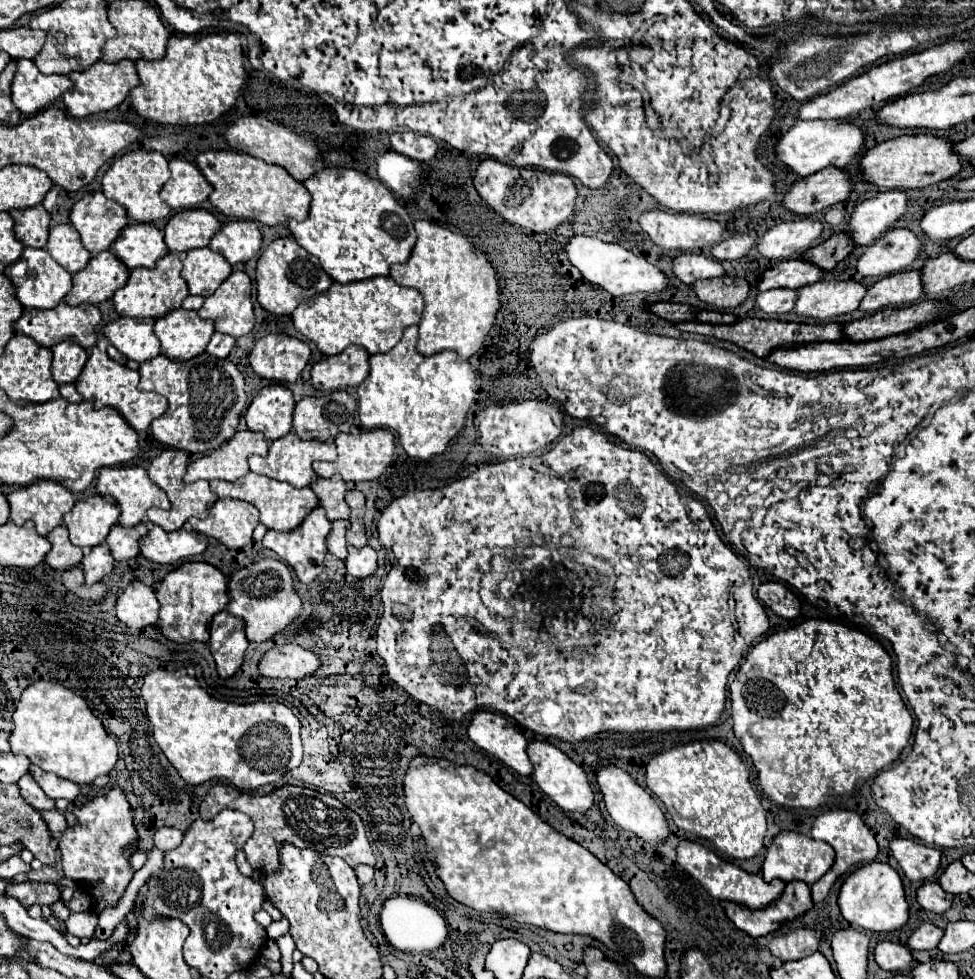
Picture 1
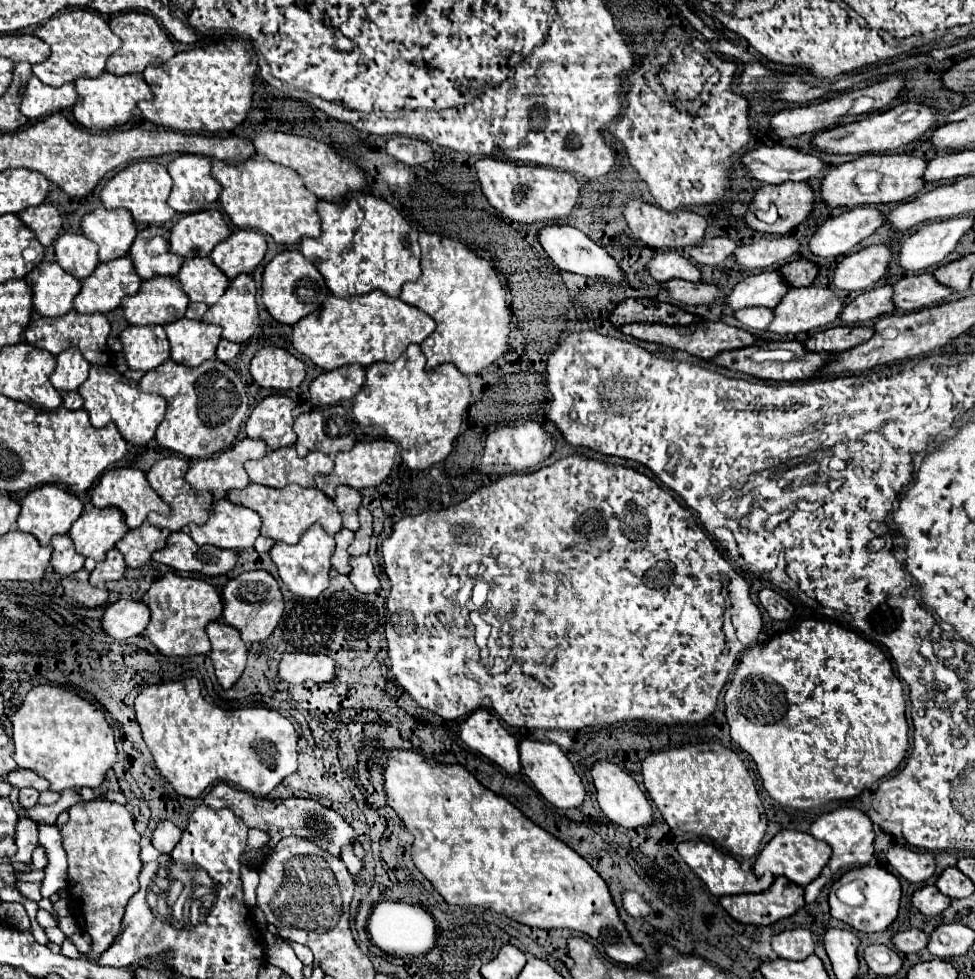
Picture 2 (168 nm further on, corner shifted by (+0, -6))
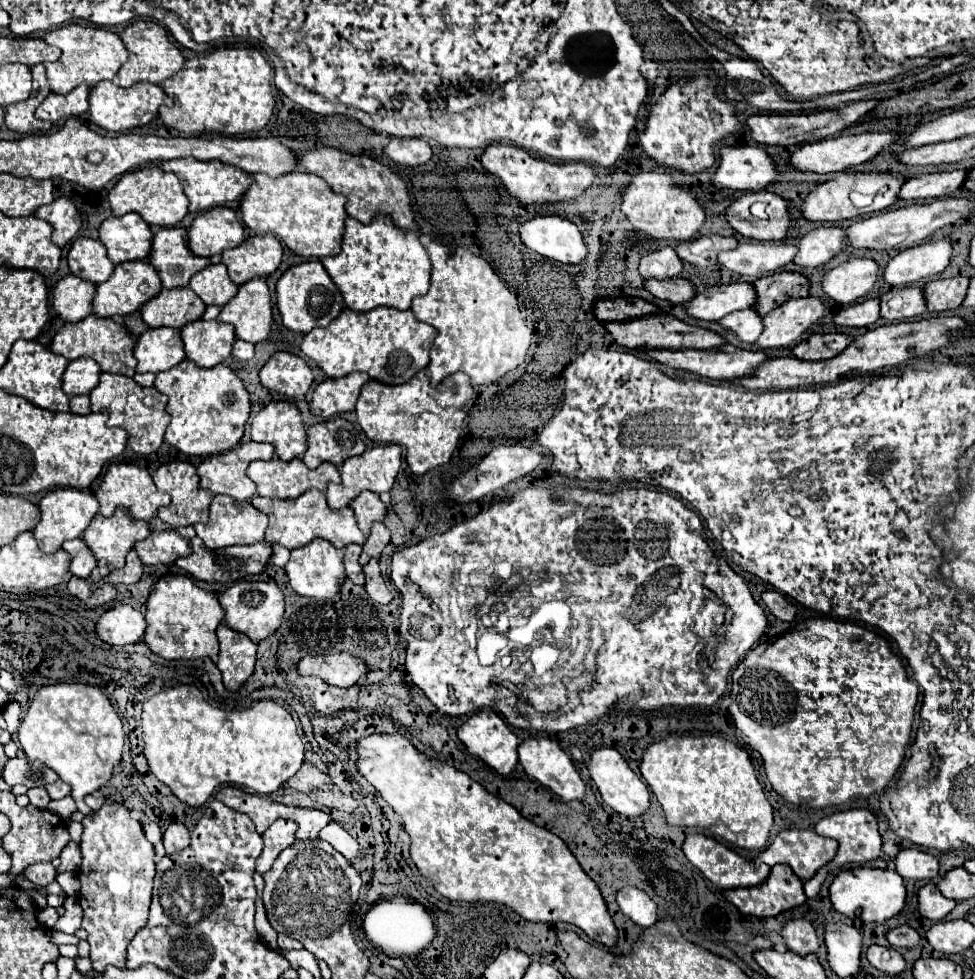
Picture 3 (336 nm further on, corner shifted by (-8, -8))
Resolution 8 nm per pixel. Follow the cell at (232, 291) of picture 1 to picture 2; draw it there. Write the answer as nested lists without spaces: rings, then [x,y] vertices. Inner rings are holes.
[[[249,274],[231,280],[223,298],[213,304],[203,320],[223,328],[223,338],[231,342],[245,342],[259,326],[259,312],[255,302],[255,284]]]

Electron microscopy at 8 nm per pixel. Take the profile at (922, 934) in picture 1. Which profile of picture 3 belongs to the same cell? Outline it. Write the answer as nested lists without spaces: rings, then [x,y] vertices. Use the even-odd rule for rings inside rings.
[[[897,926],[897,928],[889,930],[885,934],[885,938],[889,940],[889,944],[893,948],[903,948],[903,946],[911,948],[911,946],[917,946],[917,942],[919,942],[919,934],[911,926]]]

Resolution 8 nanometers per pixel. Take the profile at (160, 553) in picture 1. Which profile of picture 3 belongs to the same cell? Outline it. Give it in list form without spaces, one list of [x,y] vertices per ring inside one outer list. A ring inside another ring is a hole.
[[[197,536],[191,538],[191,550],[193,550],[191,556],[179,558],[175,564],[197,580],[221,582],[221,584],[231,584],[231,582],[243,580],[245,576],[255,576],[255,574],[265,572],[267,562],[273,554],[271,546],[265,544],[265,542],[257,542],[257,544],[249,544],[249,546],[231,546],[231,548],[209,550],[209,548],[205,548],[205,544],[201,544],[201,540]]]

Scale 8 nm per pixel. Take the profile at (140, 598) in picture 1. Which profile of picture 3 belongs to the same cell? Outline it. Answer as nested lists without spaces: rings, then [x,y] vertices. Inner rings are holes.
[[[131,606],[107,610],[95,624],[95,634],[109,646],[127,646],[143,640],[145,618]]]

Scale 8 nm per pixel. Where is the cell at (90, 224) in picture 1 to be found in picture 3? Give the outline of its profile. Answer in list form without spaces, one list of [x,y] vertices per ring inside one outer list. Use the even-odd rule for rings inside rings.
[[[137,214],[107,218],[99,228],[99,240],[105,244],[113,264],[143,260],[151,254],[153,234],[149,224]]]

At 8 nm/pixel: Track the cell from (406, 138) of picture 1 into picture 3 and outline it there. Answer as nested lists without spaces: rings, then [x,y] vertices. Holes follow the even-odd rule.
[[[393,138],[383,152],[397,164],[403,166],[419,166],[429,162],[431,158],[431,146],[425,140],[413,140],[413,138]]]

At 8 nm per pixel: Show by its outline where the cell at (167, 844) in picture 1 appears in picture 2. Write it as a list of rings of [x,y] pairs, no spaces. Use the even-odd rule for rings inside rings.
[[[163,820],[163,822],[157,824],[157,828],[153,832],[153,846],[161,854],[165,854],[165,852],[171,852],[177,846],[179,838],[181,838],[181,830],[173,822]]]

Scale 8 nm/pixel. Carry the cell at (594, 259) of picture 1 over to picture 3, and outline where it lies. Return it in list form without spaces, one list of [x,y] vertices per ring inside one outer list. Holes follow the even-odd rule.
[[[537,216],[519,226],[521,242],[543,258],[579,264],[587,256],[587,246],[577,226],[559,216]]]

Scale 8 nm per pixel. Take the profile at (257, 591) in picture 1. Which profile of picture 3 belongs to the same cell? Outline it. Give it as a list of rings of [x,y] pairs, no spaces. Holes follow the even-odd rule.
[[[249,580],[235,582],[231,588],[221,592],[217,600],[221,608],[225,610],[225,624],[233,628],[235,632],[247,634],[253,642],[259,642],[267,638],[269,634],[273,634],[279,628],[285,612],[283,594],[273,580],[271,582],[249,582]]]

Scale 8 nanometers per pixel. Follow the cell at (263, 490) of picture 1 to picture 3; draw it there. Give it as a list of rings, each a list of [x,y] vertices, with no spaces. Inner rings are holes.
[[[309,490],[295,500],[269,500],[269,498],[257,496],[251,502],[257,510],[269,516],[269,526],[265,532],[265,542],[269,544],[281,544],[289,550],[295,550],[309,544],[315,538],[323,538],[331,542],[335,548],[345,548],[347,544],[365,544],[367,540],[365,534],[361,534],[361,530],[355,524],[353,510],[347,506],[347,508],[341,508],[339,512],[333,512],[327,506],[325,494],[321,490]]]

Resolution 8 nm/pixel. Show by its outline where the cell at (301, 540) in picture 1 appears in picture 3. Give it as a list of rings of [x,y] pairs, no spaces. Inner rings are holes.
[[[315,538],[313,542],[297,548],[291,552],[291,558],[285,566],[285,572],[289,576],[289,584],[291,588],[307,598],[333,598],[343,580],[345,580],[345,566],[343,566],[343,550],[333,548],[333,544],[325,542],[323,538]]]

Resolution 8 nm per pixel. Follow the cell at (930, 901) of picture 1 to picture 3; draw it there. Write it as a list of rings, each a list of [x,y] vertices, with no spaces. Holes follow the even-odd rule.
[[[931,882],[925,884],[925,886],[919,890],[917,898],[919,898],[919,906],[917,906],[919,914],[921,914],[923,918],[933,920],[933,922],[943,920],[943,918],[955,908],[955,904],[957,904],[955,900],[945,898],[945,896],[937,890],[937,886],[931,884]]]

